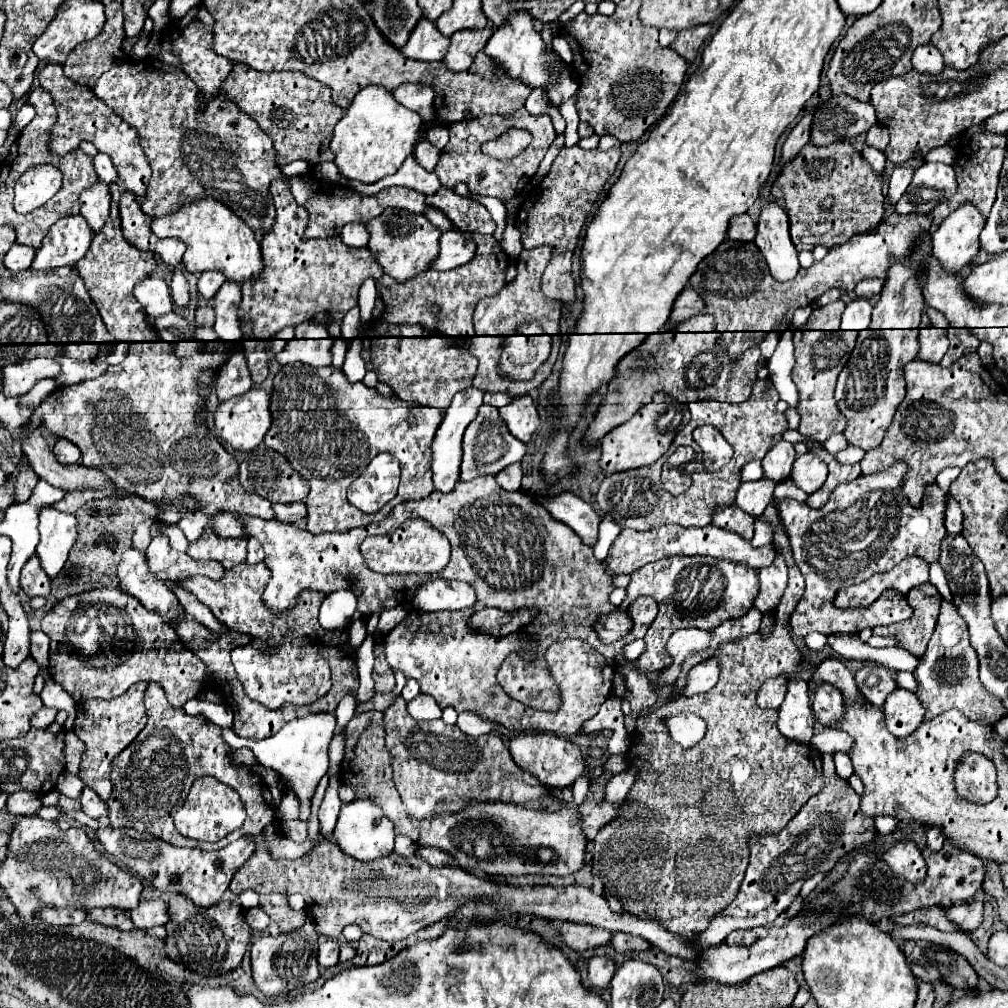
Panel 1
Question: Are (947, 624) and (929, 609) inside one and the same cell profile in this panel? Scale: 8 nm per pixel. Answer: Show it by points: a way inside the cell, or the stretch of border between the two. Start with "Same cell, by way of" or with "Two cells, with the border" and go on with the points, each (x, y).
Two cells, with the border (918, 659), (922, 658), (924, 656), (924, 653), (926, 652), (929, 640), (933, 635), (934, 629), (936, 628), (941, 602), (943, 601)

